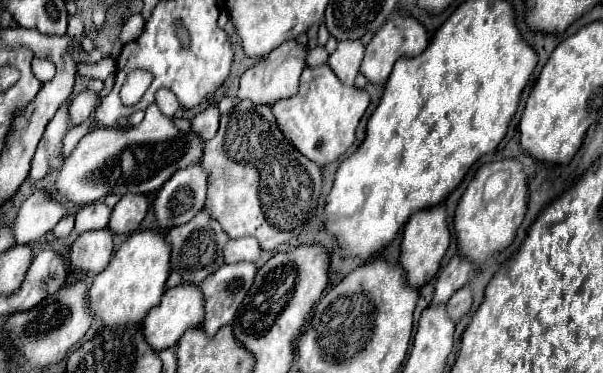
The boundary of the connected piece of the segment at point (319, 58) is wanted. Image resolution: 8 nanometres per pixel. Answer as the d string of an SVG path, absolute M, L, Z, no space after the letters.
M315 46L307 52L307 64L309 66L319 66L319 64L325 64L327 62L327 50L321 48L321 46Z

